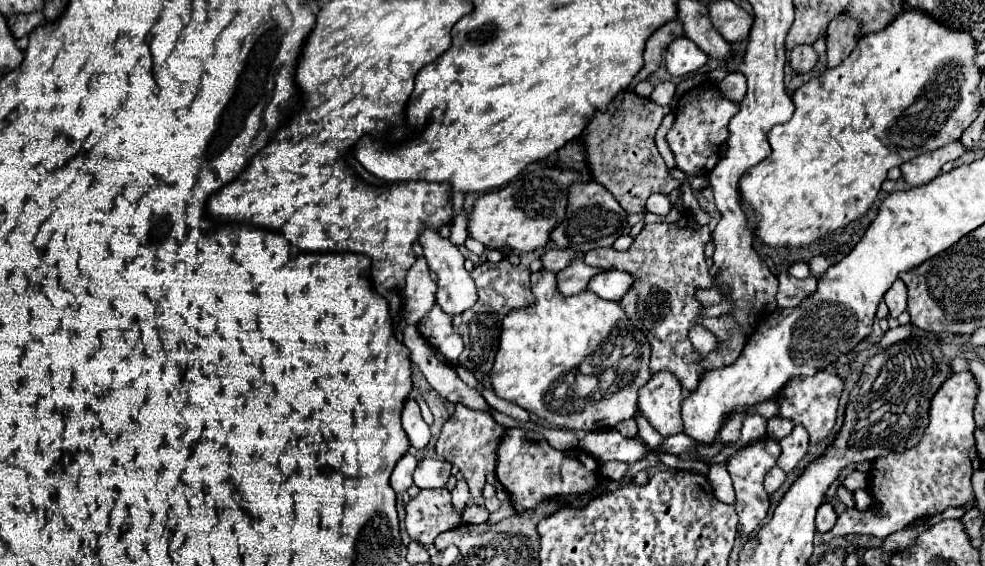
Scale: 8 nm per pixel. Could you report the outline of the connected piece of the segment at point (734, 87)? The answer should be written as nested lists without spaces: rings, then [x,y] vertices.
[[[735,72],[735,74],[727,74],[721,82],[719,82],[719,90],[721,94],[727,96],[727,100],[735,100],[735,104],[739,104],[743,98],[745,98],[745,78]]]

